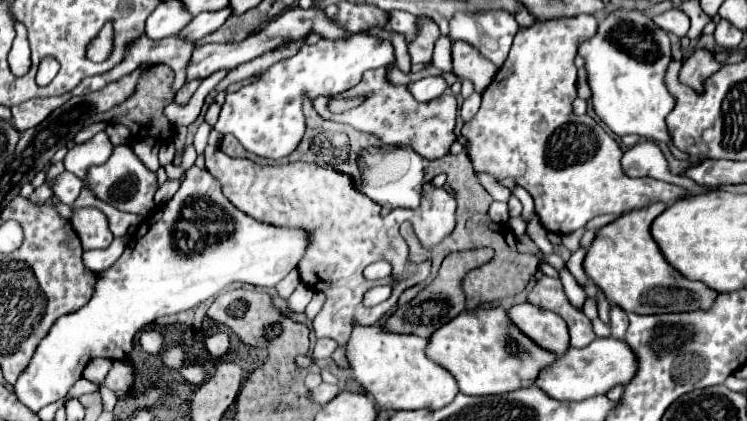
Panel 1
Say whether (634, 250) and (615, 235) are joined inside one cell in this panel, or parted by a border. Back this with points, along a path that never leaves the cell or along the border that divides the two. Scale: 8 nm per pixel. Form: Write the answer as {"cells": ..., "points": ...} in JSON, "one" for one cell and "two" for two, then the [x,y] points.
{"cells":"one","points":[[624,245]]}

